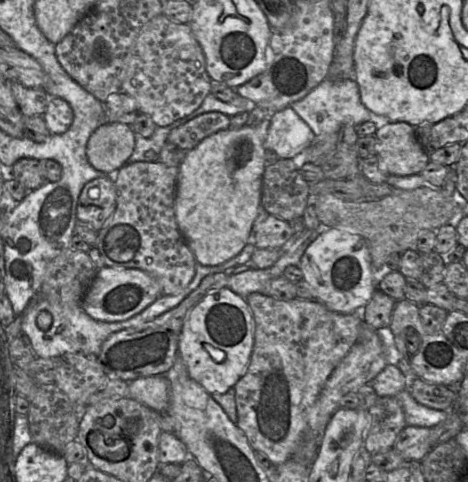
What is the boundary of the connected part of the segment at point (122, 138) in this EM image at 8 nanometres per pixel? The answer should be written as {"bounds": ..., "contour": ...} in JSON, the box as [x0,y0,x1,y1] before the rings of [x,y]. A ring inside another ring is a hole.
{"bounds":[86,123,135,174],"contour":[[[105,123],[90,135],[86,155],[88,162],[98,171],[116,174],[127,163],[133,152],[135,133],[124,123]]]}

